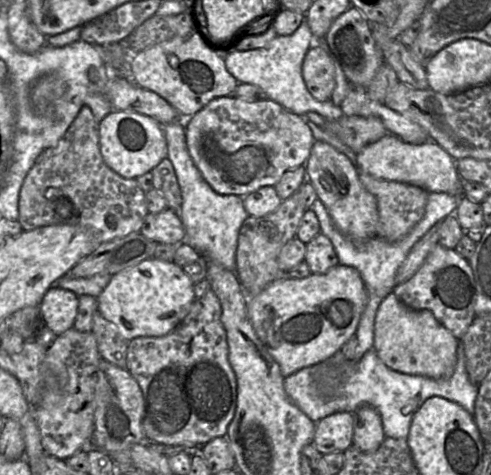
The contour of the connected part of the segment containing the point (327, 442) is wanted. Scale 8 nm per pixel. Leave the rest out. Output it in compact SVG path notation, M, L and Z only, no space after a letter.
M336 412L316 423L313 443L322 454L344 452L353 443L354 416Z

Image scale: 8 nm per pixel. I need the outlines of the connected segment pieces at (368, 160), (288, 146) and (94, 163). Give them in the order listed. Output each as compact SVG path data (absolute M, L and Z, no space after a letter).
M388 133L357 153L356 160L357 168L361 173L414 185L427 192L444 192L463 197L463 180L457 170L455 159L433 141L410 144L402 141L396 135Z
M233 95L213 99L195 115L185 119L185 140L189 155L194 165L199 170L208 185L218 194L238 195L242 198L243 196L254 192L263 186L275 186L288 170L291 170L301 165L305 165L310 155L311 148L316 141L310 128L307 126L306 123L304 123L302 117L285 109L280 104L270 99L247 102L236 98Z
M83 107L64 137L37 158L25 177L19 194L18 222L23 231L52 225L79 226L93 235L97 247L116 238L140 232L144 218L149 213L145 192L135 179L123 178L105 164L100 152L99 125L91 110Z

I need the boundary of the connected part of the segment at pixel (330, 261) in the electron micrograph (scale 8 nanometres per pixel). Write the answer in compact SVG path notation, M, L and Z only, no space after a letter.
M322 233L306 244L304 261L312 274L325 274L339 264L330 239Z

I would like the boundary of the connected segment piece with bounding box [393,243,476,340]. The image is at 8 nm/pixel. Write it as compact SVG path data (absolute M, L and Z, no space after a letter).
M439 243L432 249L412 278L396 286L395 295L407 307L415 310L430 310L437 320L459 340L464 336L475 318L475 280L469 261L456 249L449 249Z

